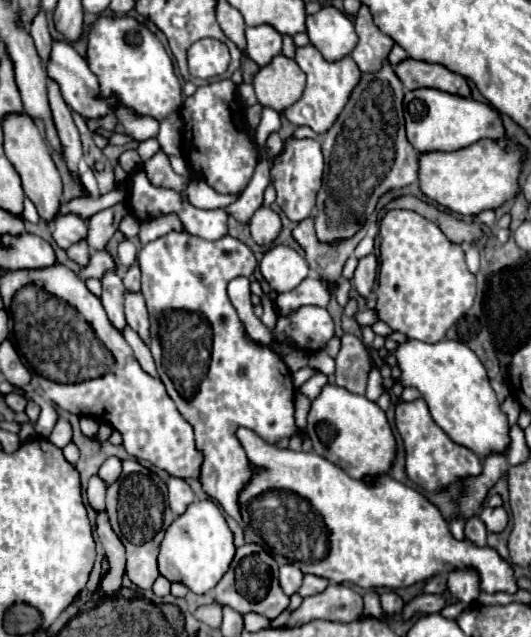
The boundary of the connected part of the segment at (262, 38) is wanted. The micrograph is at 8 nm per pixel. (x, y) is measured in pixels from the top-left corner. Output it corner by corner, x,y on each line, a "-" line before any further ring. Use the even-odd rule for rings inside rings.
268,24
246,28
246,40
248,40
248,56
258,64
266,66
272,62
274,56
282,52
282,36

